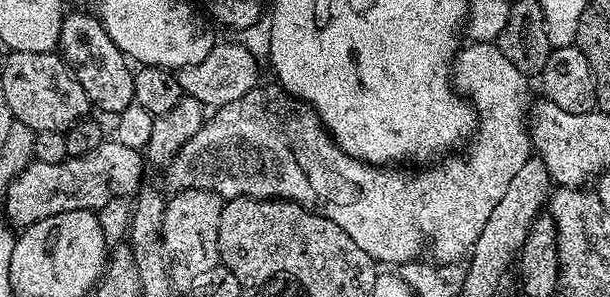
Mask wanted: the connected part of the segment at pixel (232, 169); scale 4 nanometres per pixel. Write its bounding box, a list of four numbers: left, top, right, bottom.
[167,42,531,264]

